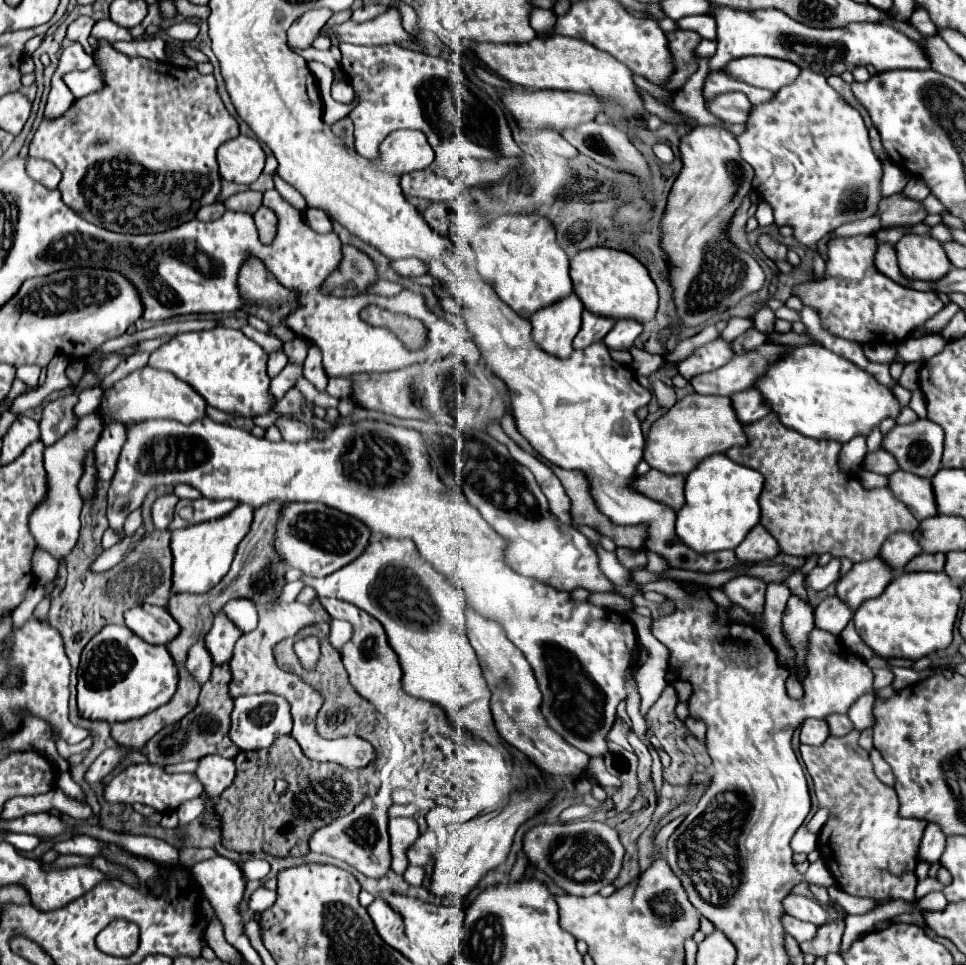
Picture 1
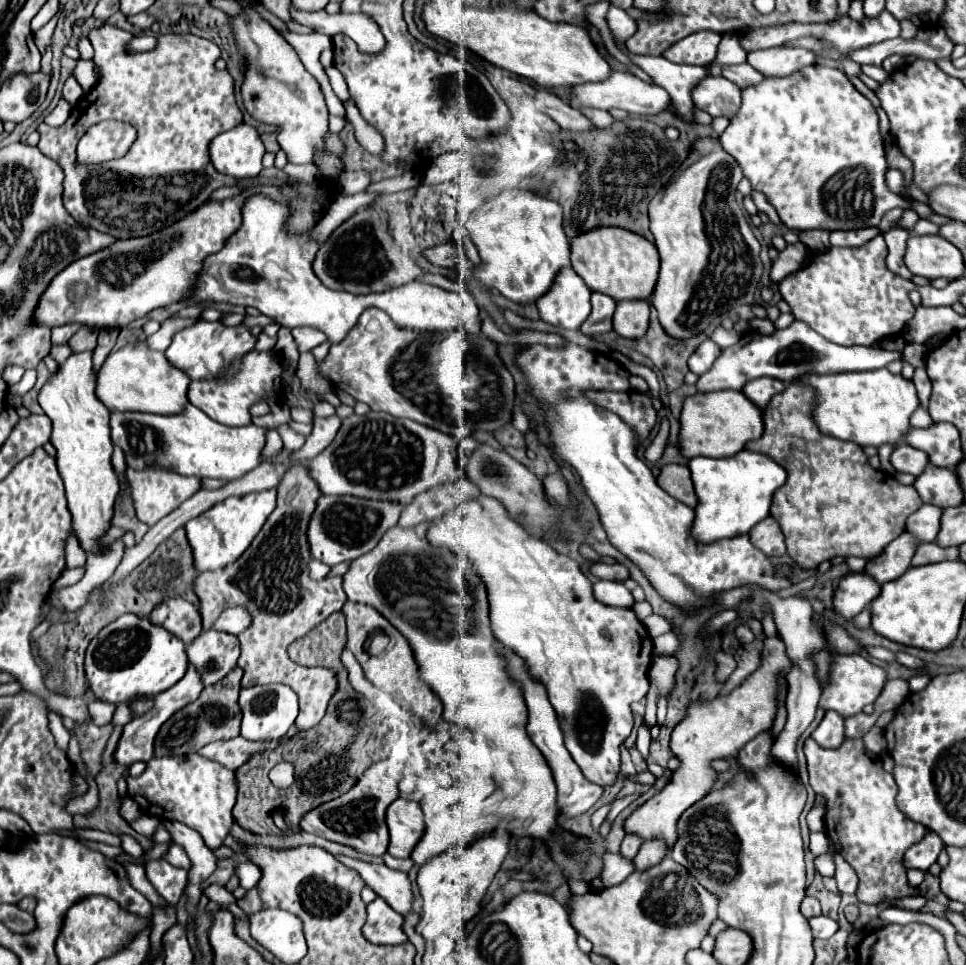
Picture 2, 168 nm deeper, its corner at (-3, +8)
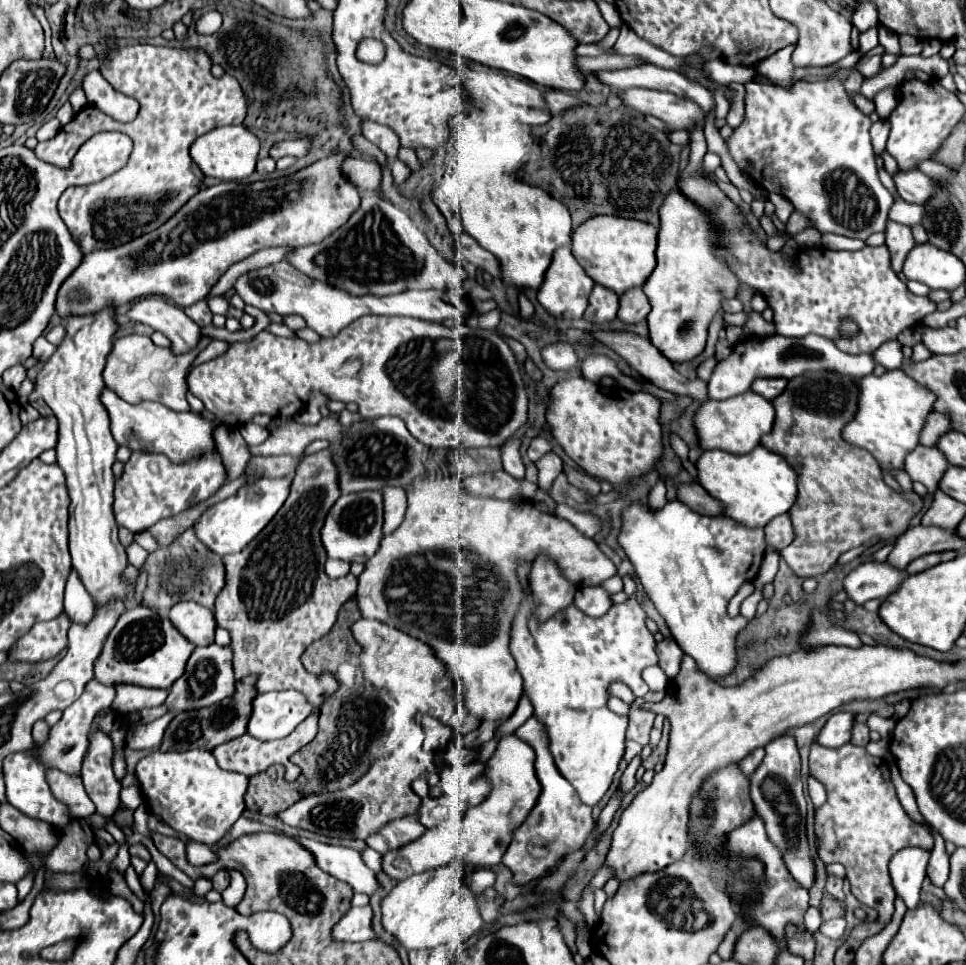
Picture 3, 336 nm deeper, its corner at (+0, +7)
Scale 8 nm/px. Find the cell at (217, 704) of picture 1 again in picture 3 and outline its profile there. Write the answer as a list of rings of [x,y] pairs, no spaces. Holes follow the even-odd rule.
[[[245,677],[245,679],[237,681],[237,691],[233,693],[233,697],[227,697],[225,701],[221,701],[217,705],[209,705],[205,709],[193,709],[193,711],[177,713],[173,717],[173,721],[165,729],[161,751],[213,749],[213,747],[229,741],[229,739],[235,739],[239,735],[243,735],[245,729],[247,729],[249,715],[251,715],[251,701],[253,701],[253,697],[257,693],[255,681],[257,681],[257,677]]]

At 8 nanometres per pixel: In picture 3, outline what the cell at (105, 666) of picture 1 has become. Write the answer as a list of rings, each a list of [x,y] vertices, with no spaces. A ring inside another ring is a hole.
[[[145,605],[127,609],[117,625],[107,635],[101,655],[95,661],[95,679],[103,685],[115,687],[119,683],[169,689],[185,671],[185,663],[195,649],[167,619],[161,619]]]

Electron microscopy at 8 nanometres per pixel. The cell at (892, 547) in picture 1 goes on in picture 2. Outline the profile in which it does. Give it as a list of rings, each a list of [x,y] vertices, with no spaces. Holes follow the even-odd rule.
[[[924,504],[920,510],[916,510],[908,518],[908,532],[916,532],[920,536],[920,542],[934,542],[938,532],[940,532],[940,518],[942,518],[944,508]]]

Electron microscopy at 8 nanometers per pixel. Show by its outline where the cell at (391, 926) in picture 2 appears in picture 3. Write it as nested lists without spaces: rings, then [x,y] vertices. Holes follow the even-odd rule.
[[[371,905],[349,909],[349,913],[335,925],[333,937],[337,941],[369,941],[369,939],[375,939]]]

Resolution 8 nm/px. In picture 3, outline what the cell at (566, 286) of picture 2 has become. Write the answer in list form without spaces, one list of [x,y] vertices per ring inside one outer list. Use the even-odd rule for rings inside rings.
[[[561,247],[553,253],[553,261],[545,273],[545,281],[537,291],[539,303],[555,319],[581,319],[587,309],[587,297],[593,289],[593,279],[587,277],[585,269],[571,255],[571,247]]]

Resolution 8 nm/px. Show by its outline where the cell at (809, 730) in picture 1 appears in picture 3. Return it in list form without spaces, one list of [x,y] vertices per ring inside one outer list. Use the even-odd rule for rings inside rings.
[[[847,711],[833,713],[825,727],[821,729],[817,743],[823,747],[841,747],[851,739],[851,727],[853,727],[853,715]]]

